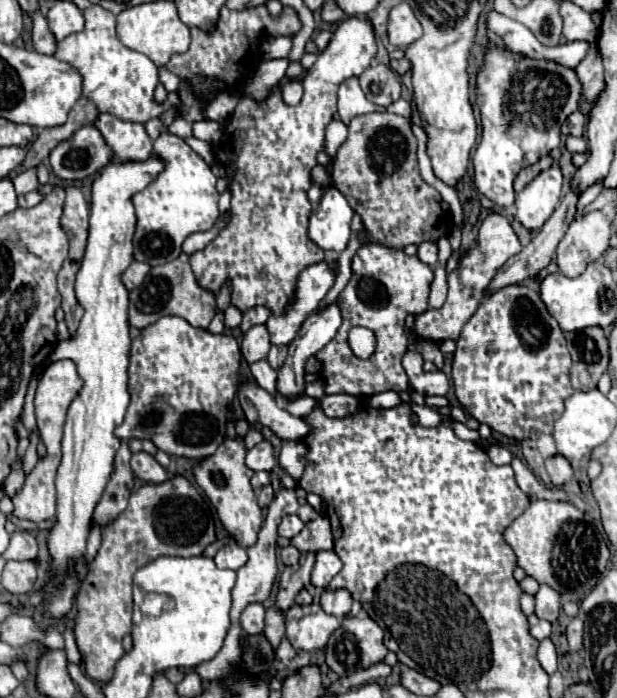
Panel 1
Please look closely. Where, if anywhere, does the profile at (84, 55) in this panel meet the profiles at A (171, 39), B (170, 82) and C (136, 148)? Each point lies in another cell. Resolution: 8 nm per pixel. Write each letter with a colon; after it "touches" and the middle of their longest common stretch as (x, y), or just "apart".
A: touches (132, 48)
B: touches (157, 75)
C: touches (120, 118)

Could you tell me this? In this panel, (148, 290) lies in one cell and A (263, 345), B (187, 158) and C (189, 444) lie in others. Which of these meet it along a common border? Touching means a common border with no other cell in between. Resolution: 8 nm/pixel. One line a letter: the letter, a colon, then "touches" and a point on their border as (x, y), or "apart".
A: apart
B: touches (166, 262)
C: touches (175, 316)

